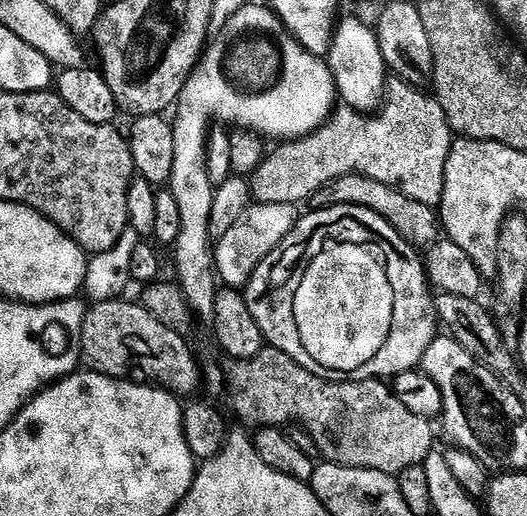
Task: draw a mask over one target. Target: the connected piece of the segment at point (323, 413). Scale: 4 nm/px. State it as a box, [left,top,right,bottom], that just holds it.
[228,345,433,476]

